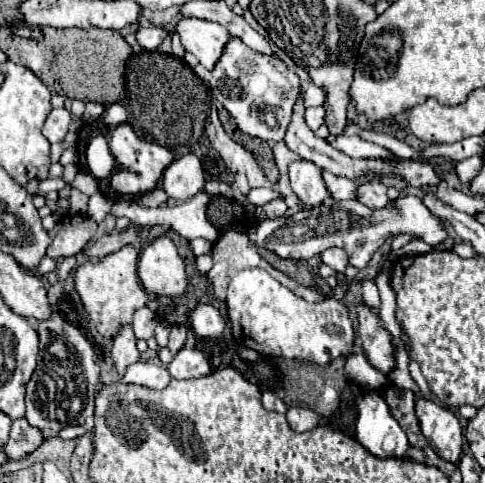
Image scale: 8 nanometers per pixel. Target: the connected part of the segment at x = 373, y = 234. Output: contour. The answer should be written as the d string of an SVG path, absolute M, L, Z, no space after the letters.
M415 196L397 198L395 202L389 202L389 206L383 208L383 210L379 210L379 212L369 210L365 204L361 204L361 202L357 202L357 200L343 200L343 202L339 200L339 202L335 202L333 206L323 206L323 204L321 204L319 210L315 210L315 208L303 208L303 210L299 210L299 212L293 214L293 216L283 216L283 218L275 218L275 220L265 220L265 222L257 224L257 226L249 232L249 236L251 236L251 240L255 240L255 246L265 246L267 250L275 252L277 256L281 256L281 258L293 258L293 260L309 260L311 254L317 254L317 246L339 246L339 248L343 248L343 250L347 252L349 264L355 266L357 270L363 270L363 268L367 268L371 256L381 248L381 244L383 244L387 238L397 236L397 234L403 234L403 232L407 232L407 234L411 234L411 236L415 236L415 238L425 240L429 246L439 246L439 244L447 238L441 220L439 220L437 216L433 216L433 214L429 212L429 208L427 208L419 198L415 198Z

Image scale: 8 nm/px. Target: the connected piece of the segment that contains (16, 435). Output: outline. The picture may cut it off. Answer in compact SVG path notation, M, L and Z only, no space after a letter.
M25 418L13 420L11 436L9 436L9 444L7 444L5 452L11 460L23 460L25 456L33 454L43 442L45 442L45 438L39 428L33 428L31 424L27 424Z

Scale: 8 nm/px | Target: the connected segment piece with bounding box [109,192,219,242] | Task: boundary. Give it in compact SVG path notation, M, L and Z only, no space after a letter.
M199 192L199 194L197 194L195 198L191 198L191 200L185 200L185 202L173 204L173 206L163 204L163 206L157 206L157 208L145 208L145 206L139 206L137 202L133 202L133 200L121 200L121 202L115 202L115 204L113 204L113 208L111 208L109 214L115 216L115 218L125 216L125 218L129 218L131 222L135 222L135 224L139 224L139 226L147 226L147 228L151 228L151 226L173 228L179 236L183 236L183 238L187 238L187 240L205 238L205 240L209 240L209 242L215 242L217 236L219 236L219 232L217 232L217 228L211 228L211 222L209 222L207 216L205 216L207 202L209 202L209 194L205 194L205 192Z

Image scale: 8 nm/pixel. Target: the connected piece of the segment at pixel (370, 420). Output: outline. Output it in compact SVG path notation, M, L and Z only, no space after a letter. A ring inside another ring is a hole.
M379 392L357 398L357 440L379 458L405 456L409 442Z

